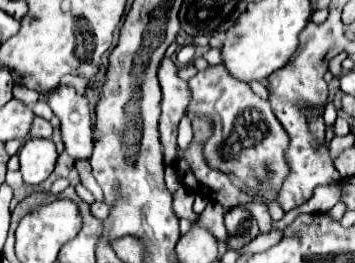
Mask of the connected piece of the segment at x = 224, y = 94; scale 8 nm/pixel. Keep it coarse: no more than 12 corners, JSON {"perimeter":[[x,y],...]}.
{"perimeter":[[224,64],[188,80],[188,114],[208,114],[206,162],[272,200],[288,134]]}

